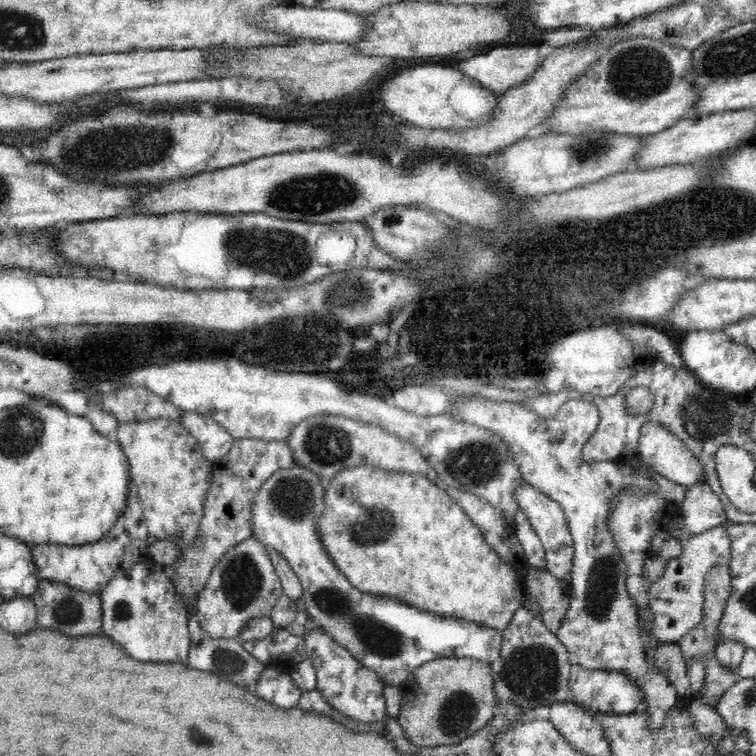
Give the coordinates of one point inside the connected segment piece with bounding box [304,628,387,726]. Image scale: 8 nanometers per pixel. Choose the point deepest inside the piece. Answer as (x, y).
(349, 687)

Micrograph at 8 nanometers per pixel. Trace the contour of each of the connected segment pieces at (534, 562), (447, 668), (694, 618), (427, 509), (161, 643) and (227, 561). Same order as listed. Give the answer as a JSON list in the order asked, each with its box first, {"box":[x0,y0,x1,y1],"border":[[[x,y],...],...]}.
[{"box":[512,509,546,571],"border":[[[518,509],[512,524],[515,527],[518,541],[524,548],[524,555],[528,560],[527,567],[546,571],[546,552],[526,513]]]},{"box":[397,656,495,747],"border":[[[444,656],[414,669],[400,689],[406,693],[397,716],[406,737],[419,747],[453,745],[487,726],[495,712],[491,665],[474,657]]]},{"box":[640,518,731,643],"border":[[[672,518],[668,526],[671,535],[682,545],[682,556],[670,558],[664,576],[649,586],[647,610],[650,610],[650,626],[640,630],[644,638],[649,637],[660,643],[677,643],[688,634],[704,615],[705,579],[716,566],[729,566],[731,539],[725,525],[712,527],[701,533],[686,533],[680,518]]]},{"box":[317,463,527,631],"border":[[[368,463],[338,471],[325,490],[317,534],[336,569],[362,592],[390,597],[442,617],[476,621],[501,631],[507,627],[515,610],[523,607],[527,594],[525,578],[517,574],[512,564],[498,557],[464,509],[437,487],[432,478],[423,474],[382,469]]]},{"box":[102,558,190,662],"border":[[[148,558],[115,574],[103,587],[102,632],[142,662],[182,662],[190,650],[189,615],[166,568]]]},{"box":[194,537,283,639],"border":[[[255,537],[238,543],[218,563],[204,590],[198,594],[199,602],[194,616],[210,638],[238,639],[249,619],[270,616],[283,595],[283,586],[265,546]]]}]

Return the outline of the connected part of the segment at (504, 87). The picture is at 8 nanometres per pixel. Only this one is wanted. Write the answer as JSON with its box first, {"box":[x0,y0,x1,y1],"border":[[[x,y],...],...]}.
{"box":[458,46,543,95],"border":[[[536,46],[496,48],[496,50],[490,50],[488,54],[480,54],[470,60],[462,60],[458,68],[460,68],[460,73],[466,75],[466,78],[474,79],[474,82],[484,87],[486,91],[490,90],[498,95],[504,94],[507,90],[522,86],[522,82],[526,82],[526,79],[530,78],[535,70],[538,70],[543,59],[540,51]]]}

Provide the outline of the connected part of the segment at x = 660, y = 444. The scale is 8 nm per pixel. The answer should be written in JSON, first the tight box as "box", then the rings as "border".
{"box":[639,428,705,488],"border":[[[660,428],[645,431],[639,440],[639,456],[650,464],[660,475],[688,488],[694,483],[704,483],[705,474],[702,473],[701,462],[691,454],[691,450],[675,434]]]}

